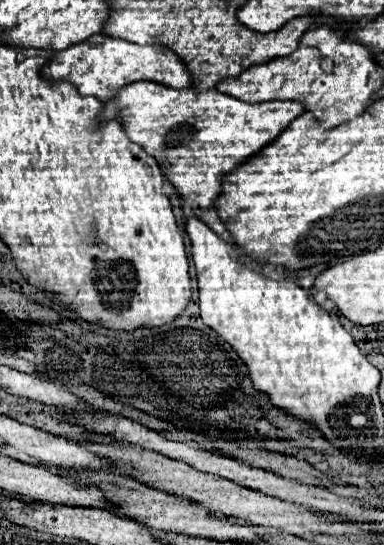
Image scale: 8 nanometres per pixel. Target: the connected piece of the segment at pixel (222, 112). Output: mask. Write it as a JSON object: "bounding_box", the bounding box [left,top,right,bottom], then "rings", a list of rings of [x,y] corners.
{"bounding_box":[99,81,303,243],"rings":[[[137,81],[125,85],[105,103],[99,123],[105,125],[111,119],[119,119],[127,137],[157,161],[159,169],[185,199],[193,215],[221,239],[231,243],[231,235],[213,207],[213,201],[221,191],[221,179],[249,155],[255,155],[261,147],[269,145],[301,113],[303,105],[297,101],[245,103],[219,93],[217,89],[195,91],[193,87],[187,87],[177,91],[151,81]]]}

